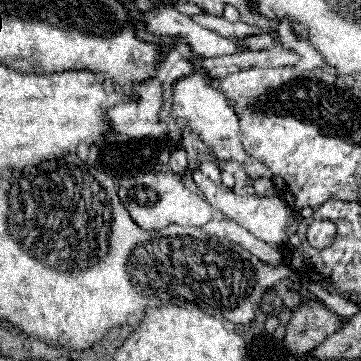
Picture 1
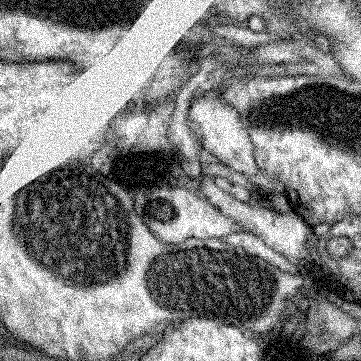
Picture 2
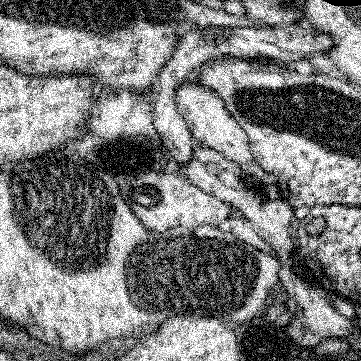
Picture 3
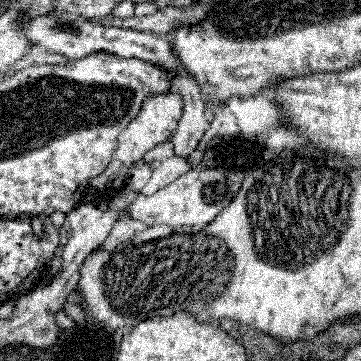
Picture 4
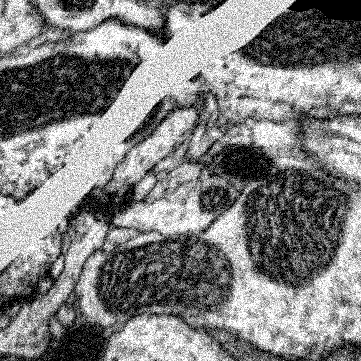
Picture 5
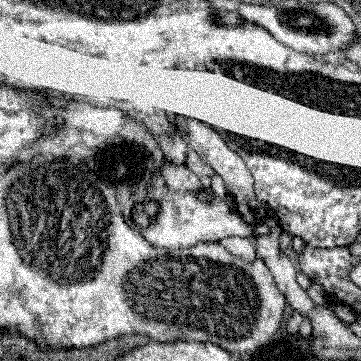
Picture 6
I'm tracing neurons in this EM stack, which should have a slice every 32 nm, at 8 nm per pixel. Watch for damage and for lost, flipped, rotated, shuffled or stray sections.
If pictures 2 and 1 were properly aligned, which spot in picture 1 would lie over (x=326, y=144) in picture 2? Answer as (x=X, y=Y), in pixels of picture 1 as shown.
(x=321, y=140)

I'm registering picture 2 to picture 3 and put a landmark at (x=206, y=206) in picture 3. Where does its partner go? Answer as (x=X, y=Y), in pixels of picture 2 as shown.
(x=215, y=219)

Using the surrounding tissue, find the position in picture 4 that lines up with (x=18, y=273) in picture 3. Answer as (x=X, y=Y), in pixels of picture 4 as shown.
(x=344, y=276)

